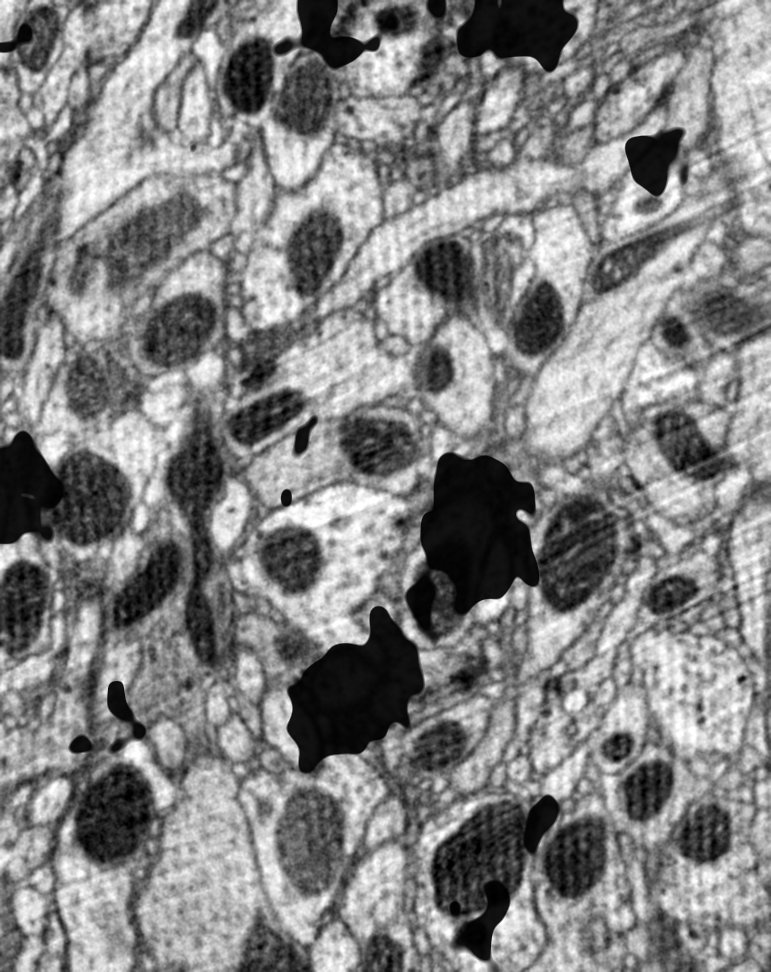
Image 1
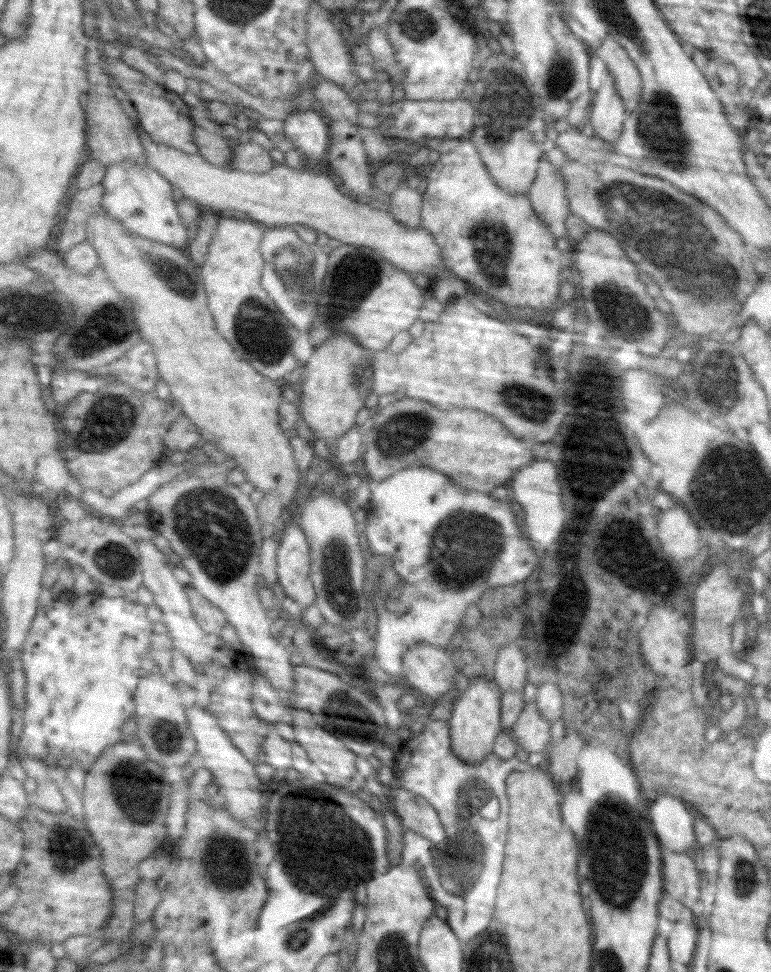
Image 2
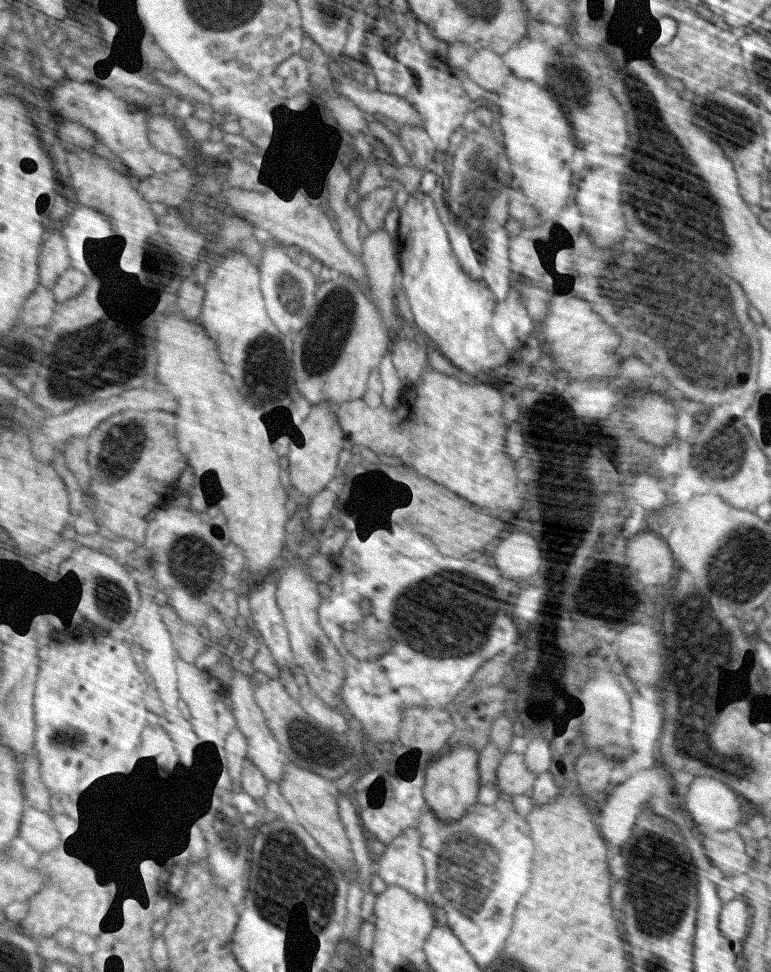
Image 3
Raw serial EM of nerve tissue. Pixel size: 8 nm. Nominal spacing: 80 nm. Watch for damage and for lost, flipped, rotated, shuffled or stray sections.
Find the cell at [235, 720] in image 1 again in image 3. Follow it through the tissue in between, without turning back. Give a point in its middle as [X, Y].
[512, 779]

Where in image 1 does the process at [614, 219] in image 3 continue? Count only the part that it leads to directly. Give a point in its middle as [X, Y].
[195, 116]

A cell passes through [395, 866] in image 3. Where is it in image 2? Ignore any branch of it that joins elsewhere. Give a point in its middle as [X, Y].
[414, 812]

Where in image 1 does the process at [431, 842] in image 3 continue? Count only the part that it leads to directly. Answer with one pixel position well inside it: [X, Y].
[307, 827]

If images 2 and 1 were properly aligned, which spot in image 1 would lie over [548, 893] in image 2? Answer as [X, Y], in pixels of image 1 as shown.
[197, 885]

